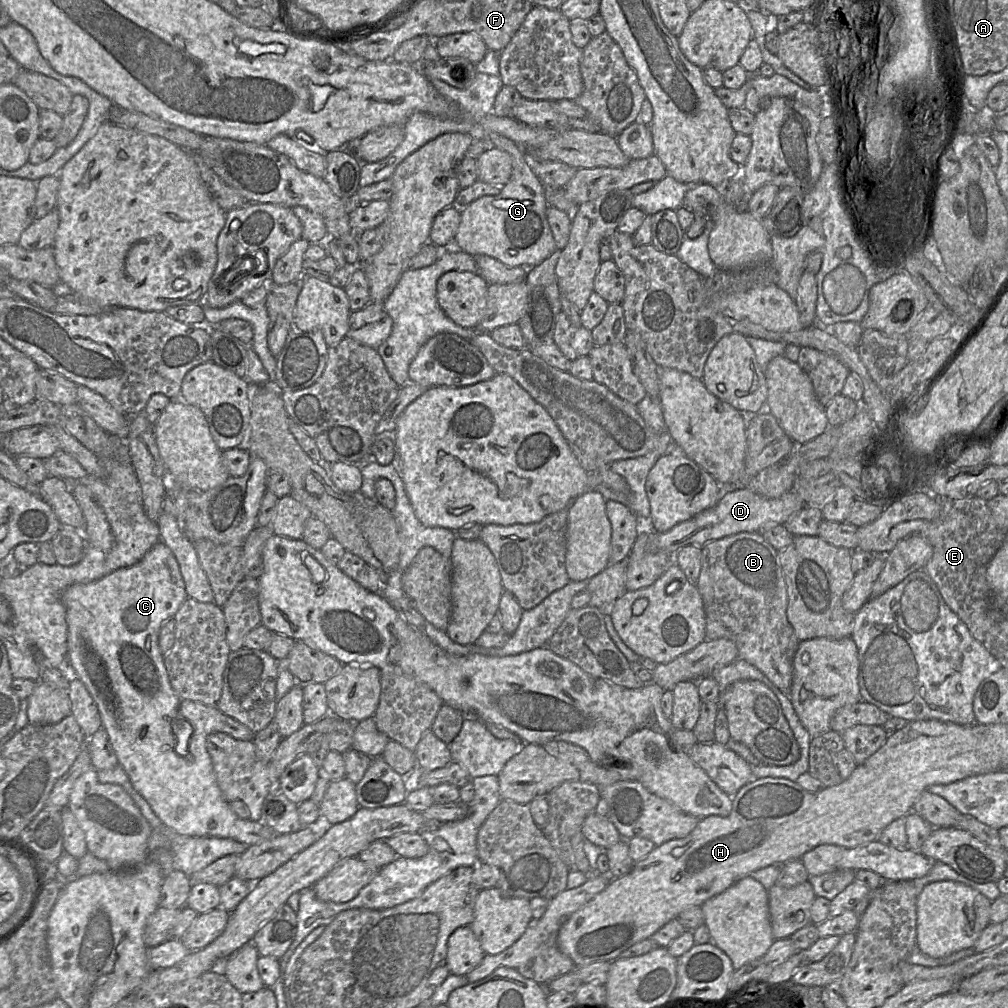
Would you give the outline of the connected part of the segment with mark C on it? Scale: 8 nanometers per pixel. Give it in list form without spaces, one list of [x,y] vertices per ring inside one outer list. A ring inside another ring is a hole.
[[[162,542],[156,543],[136,564],[117,569],[110,574],[86,584],[74,584],[67,587],[62,595],[61,601],[66,609],[66,622],[68,627],[67,635],[67,663],[70,673],[79,678],[89,694],[92,696],[102,721],[102,728],[107,732],[109,741],[116,754],[118,764],[123,768],[129,777],[133,788],[147,801],[155,815],[162,821],[165,827],[180,835],[191,837],[217,837],[233,839],[247,846],[259,844],[275,833],[265,826],[262,822],[240,819],[229,807],[228,802],[224,799],[220,788],[218,787],[211,757],[206,748],[207,737],[212,733],[222,732],[230,735],[237,740],[252,741],[255,735],[247,726],[239,723],[237,720],[225,715],[216,706],[205,705],[200,702],[186,700],[179,697],[172,689],[169,682],[168,674],[163,661],[163,654],[158,645],[158,636],[160,629],[165,621],[173,618],[182,603],[187,598],[185,584],[180,573],[179,565],[172,551]],[[188,726],[191,728],[191,737],[188,742],[186,754],[176,751],[176,740],[174,728],[180,728],[180,733],[186,731]]]

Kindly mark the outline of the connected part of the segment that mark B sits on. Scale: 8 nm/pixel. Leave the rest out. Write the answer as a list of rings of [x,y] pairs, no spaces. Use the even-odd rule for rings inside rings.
[[[740,532],[708,542],[701,547],[701,570],[696,587],[703,600],[706,640],[732,640],[738,649],[738,659],[757,667],[780,690],[788,694],[792,683],[794,654],[800,640],[787,619],[787,588],[778,552],[759,532]]]

